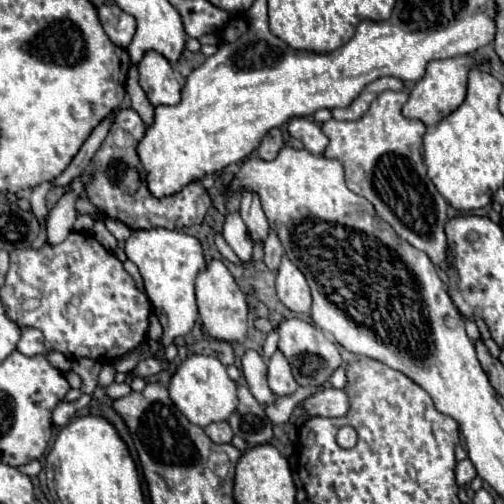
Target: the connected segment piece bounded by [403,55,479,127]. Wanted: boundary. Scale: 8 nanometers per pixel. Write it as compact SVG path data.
M471 55L465 57L451 57L451 59L435 59L427 65L427 73L421 81L415 83L415 87L411 89L411 97L403 107L403 115L409 119L419 119L423 121L427 127L437 125L443 117L447 117L449 113L453 113L463 101L465 101L465 93L467 93L467 75L471 71L471 67L477 67L479 61Z

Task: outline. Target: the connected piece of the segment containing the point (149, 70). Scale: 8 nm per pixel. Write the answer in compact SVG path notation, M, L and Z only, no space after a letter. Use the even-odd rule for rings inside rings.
M147 51L139 67L141 89L153 107L177 105L181 101L181 81L175 79L171 63L155 51Z

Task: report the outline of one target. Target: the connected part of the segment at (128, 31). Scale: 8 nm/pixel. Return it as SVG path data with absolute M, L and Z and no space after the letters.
M101 5L99 21L115 45L125 49L131 43L135 35L135 17L125 13L119 5Z

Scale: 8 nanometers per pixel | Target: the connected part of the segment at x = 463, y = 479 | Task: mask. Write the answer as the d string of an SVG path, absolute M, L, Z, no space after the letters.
M469 459L459 461L457 467L455 467L455 479L457 479L457 483L459 483L461 487L467 487L467 485L473 481L473 477L477 477L477 471L475 471L473 463L471 463Z

